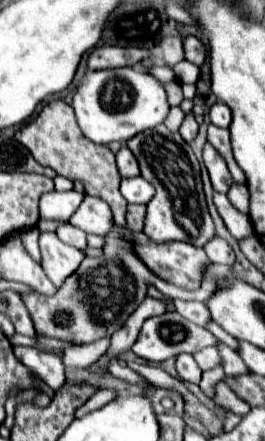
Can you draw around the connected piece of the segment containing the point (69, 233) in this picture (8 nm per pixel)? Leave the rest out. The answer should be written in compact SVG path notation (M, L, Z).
M71 224L61 226L61 228L57 230L57 236L59 236L61 242L71 244L71 246L75 246L77 250L85 250L85 248L87 248L87 236L85 236L85 232L79 230L79 228L73 228Z

